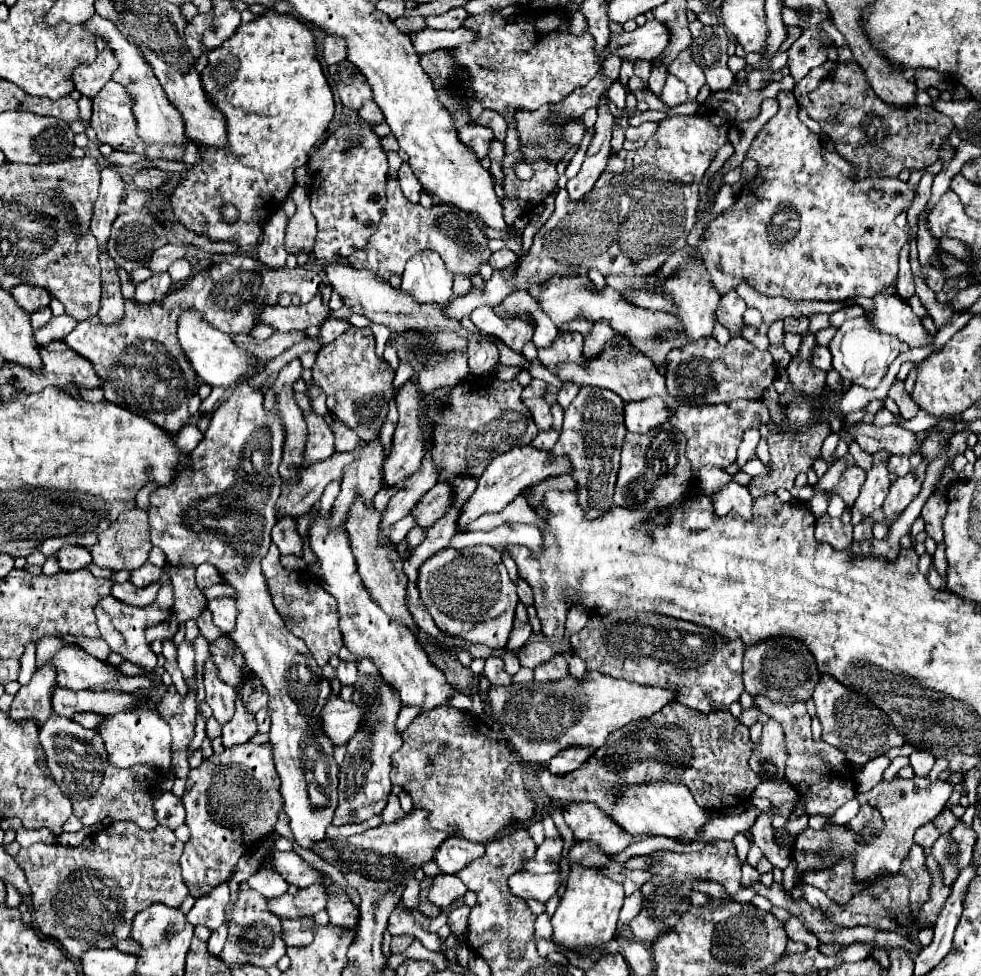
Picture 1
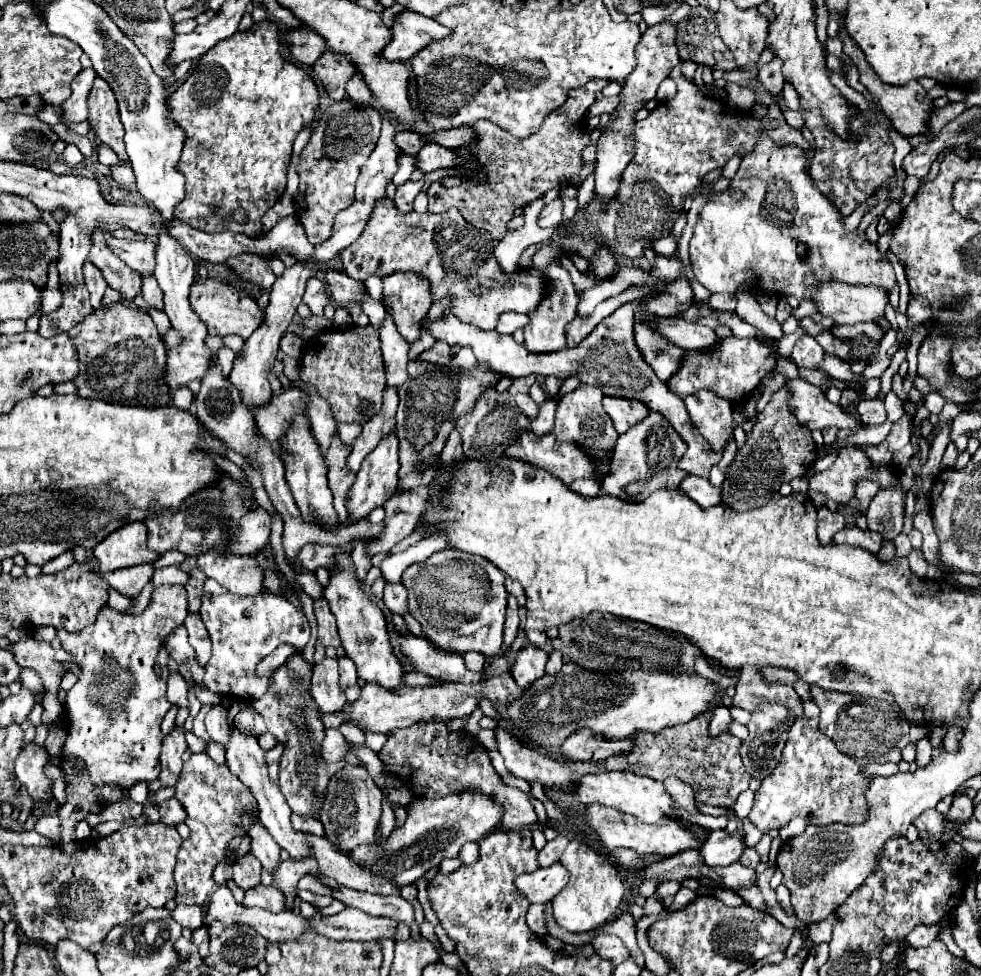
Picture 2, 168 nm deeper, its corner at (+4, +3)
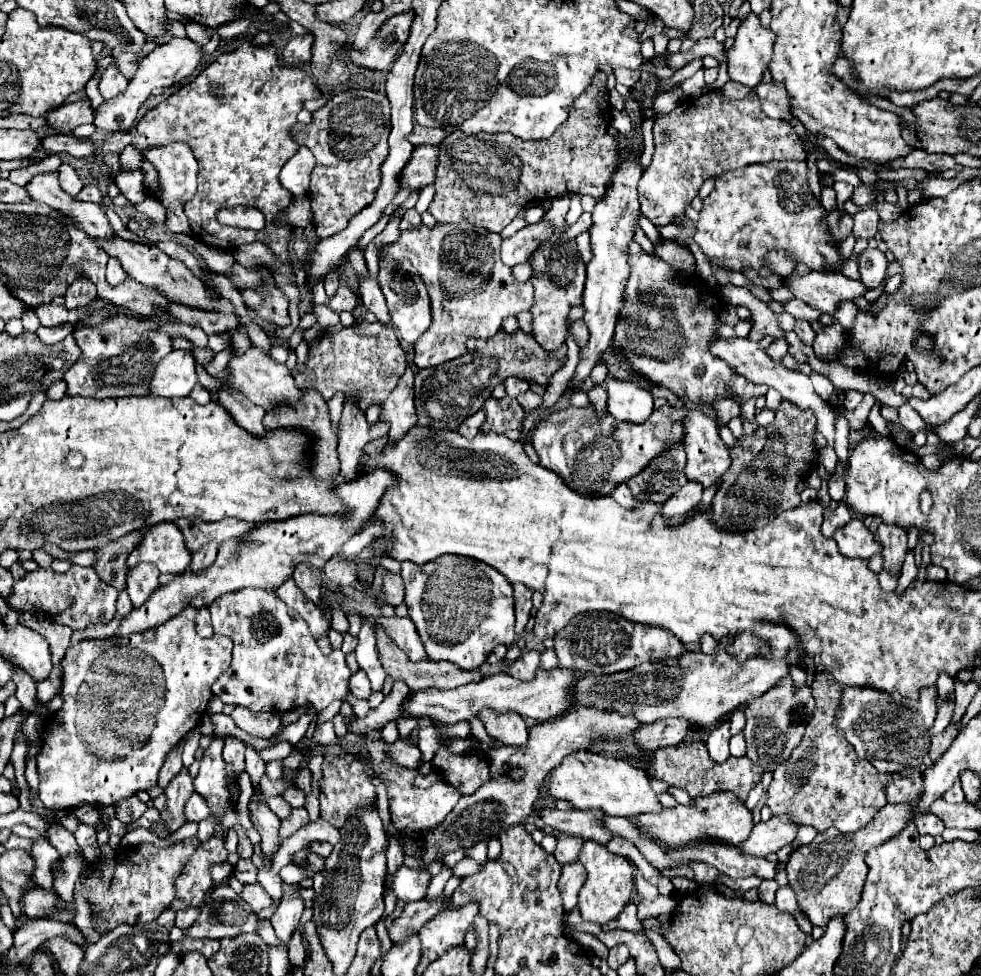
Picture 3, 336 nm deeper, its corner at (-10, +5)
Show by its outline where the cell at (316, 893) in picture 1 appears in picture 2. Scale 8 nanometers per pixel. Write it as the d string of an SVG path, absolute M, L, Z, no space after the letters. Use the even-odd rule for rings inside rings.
M254 886L252 890L244 892L244 900L242 900L244 906L248 908L264 908L268 912L280 912L284 910L284 896L272 888L272 886Z

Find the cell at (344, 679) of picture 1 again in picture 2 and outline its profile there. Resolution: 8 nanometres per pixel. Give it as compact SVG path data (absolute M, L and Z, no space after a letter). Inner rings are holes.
M346 656L338 660L340 664L340 688L348 688L348 686L354 686L358 682L358 672L356 672L356 666L352 660L348 660Z

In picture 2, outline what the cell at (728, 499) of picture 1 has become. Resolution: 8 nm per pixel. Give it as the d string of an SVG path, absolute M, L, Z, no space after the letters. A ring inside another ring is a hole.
M686 476L680 482L678 490L682 494L688 494L688 498L692 498L702 508L716 506L722 500L720 488L714 488L706 478L700 478L700 476Z

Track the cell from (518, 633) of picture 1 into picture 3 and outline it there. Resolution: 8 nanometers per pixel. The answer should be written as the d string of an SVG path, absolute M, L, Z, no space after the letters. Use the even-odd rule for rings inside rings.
M514 584L514 600L516 600L516 636L522 636L532 610L532 590L526 588L524 584Z

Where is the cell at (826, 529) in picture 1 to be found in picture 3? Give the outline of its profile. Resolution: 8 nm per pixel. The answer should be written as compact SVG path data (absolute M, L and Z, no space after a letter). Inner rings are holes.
M840 502L840 504L836 506L836 510L828 510L828 512L824 512L822 534L824 534L826 538L830 538L830 536L834 536L834 532L836 532L838 528L846 526L850 520L852 520L850 508L848 508L844 502Z

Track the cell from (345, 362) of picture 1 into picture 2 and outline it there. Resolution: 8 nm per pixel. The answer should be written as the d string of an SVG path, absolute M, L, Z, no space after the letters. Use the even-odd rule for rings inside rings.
M350 326L346 330L326 330L314 336L300 360L300 380L312 384L318 394L330 402L338 422L366 424L380 406L386 388L384 362L380 358L378 330L368 326Z

